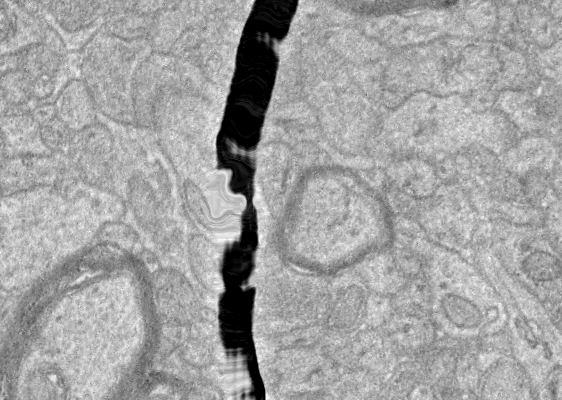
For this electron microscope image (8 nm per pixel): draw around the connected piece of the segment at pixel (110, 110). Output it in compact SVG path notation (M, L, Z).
M100 29L82 49L82 75L97 111L111 119L136 124L134 78L139 67L155 52L149 38L125 40Z

